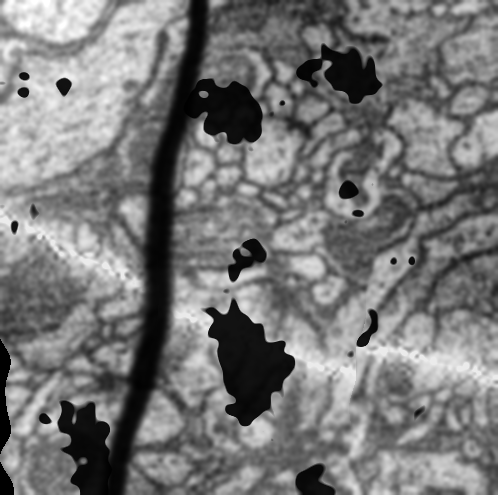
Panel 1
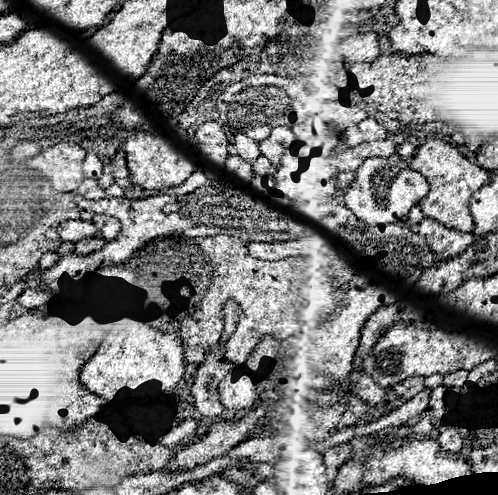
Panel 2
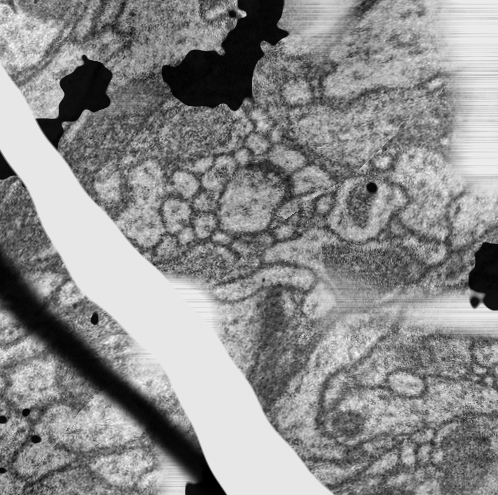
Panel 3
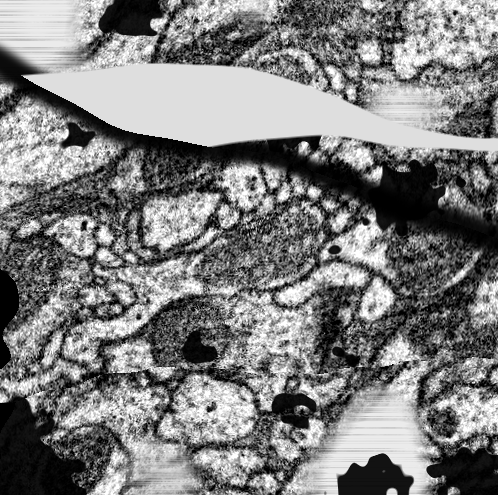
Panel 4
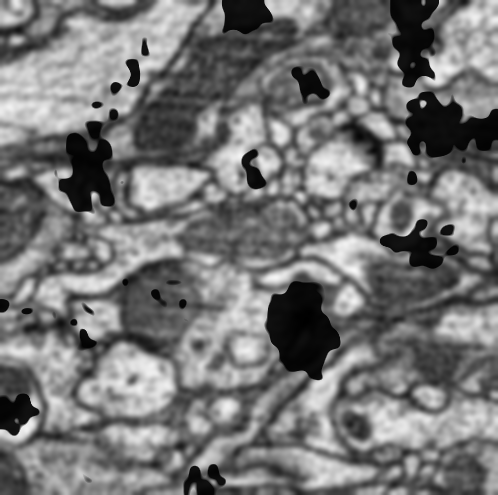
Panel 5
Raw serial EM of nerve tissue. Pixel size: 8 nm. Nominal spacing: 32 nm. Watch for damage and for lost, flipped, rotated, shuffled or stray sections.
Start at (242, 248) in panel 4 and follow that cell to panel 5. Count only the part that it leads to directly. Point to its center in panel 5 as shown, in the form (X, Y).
(265, 237)

